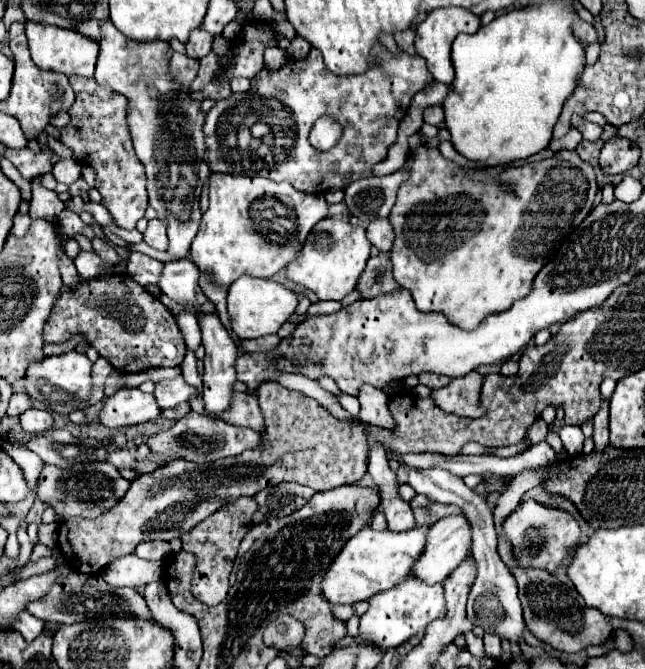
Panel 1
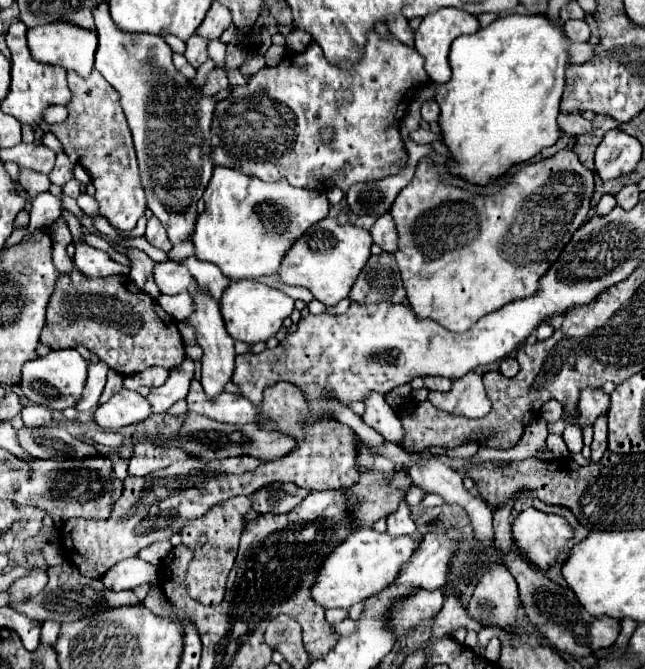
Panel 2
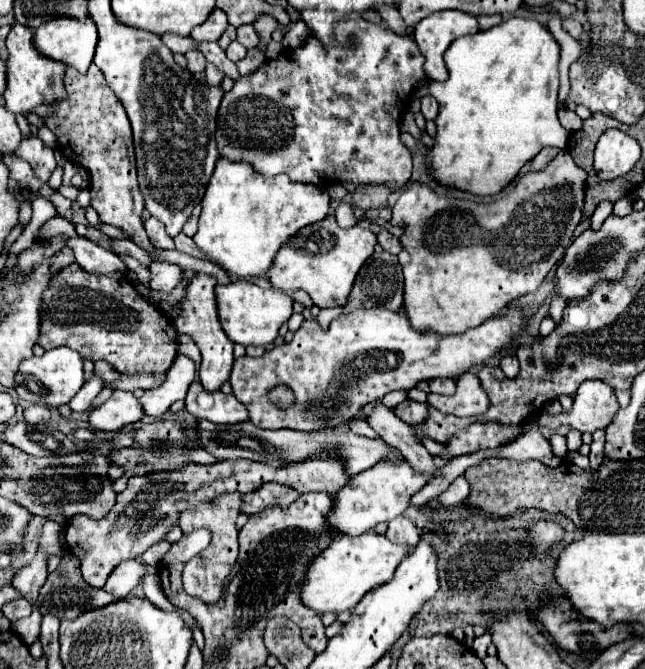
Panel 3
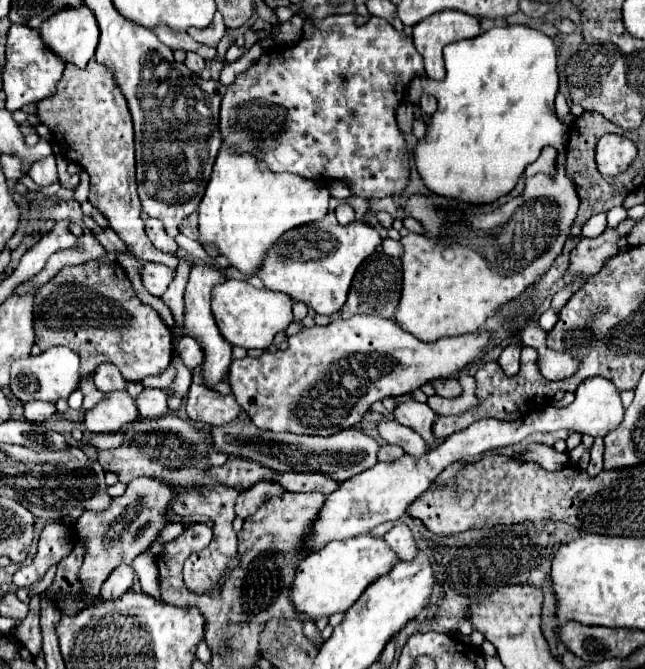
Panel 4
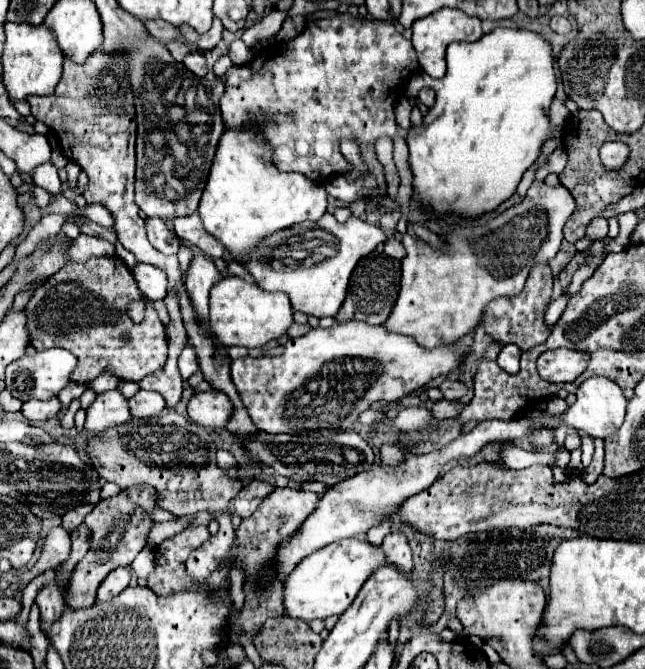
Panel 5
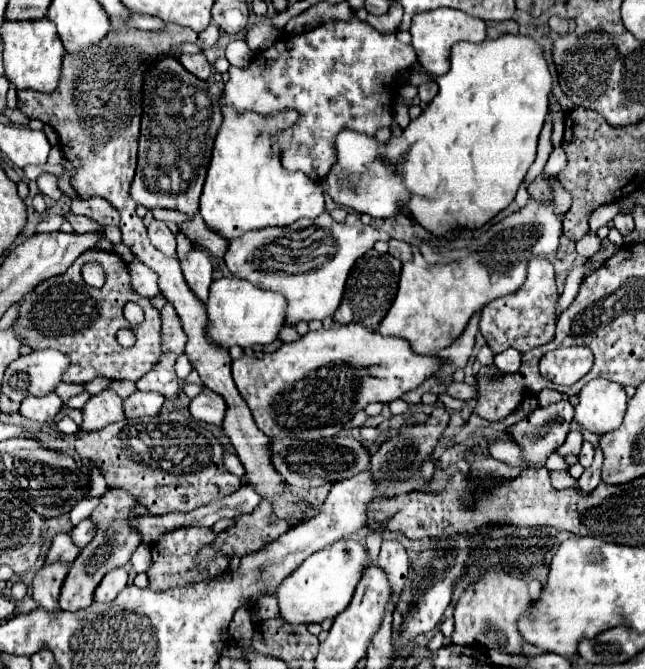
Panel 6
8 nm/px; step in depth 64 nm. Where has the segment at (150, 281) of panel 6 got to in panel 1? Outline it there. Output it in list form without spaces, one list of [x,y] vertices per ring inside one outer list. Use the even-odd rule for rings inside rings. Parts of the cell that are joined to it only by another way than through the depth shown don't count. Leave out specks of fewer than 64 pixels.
[[[174,260],[166,262],[162,268],[162,276],[158,280],[158,288],[176,302],[188,302],[194,306],[196,288],[198,288],[198,268],[192,260]]]

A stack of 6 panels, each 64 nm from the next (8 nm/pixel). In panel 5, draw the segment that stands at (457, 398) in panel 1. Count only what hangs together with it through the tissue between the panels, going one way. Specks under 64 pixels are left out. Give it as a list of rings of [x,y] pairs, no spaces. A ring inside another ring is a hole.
[[[440,400],[440,402],[436,402],[434,408],[432,408],[432,416],[434,416],[434,420],[438,420],[438,422],[444,422],[444,420],[448,420],[448,418],[456,418],[458,412],[460,412],[460,406],[462,406],[460,402]]]

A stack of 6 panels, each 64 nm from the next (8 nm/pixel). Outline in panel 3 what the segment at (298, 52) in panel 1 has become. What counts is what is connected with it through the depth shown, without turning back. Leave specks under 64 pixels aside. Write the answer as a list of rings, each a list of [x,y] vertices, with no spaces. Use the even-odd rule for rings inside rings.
[[[298,20],[298,22],[294,22],[294,24],[288,24],[286,26],[286,32],[284,32],[284,40],[282,40],[282,46],[286,48],[286,50],[294,50],[296,46],[300,46],[302,44],[302,40],[306,38],[306,28],[304,28],[304,24],[302,24],[302,20]]]

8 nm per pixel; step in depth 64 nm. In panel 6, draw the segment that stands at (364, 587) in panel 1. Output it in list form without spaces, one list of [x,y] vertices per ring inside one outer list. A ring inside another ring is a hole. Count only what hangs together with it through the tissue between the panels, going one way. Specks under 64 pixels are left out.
[[[338,540],[336,544],[308,556],[278,586],[276,600],[280,608],[280,618],[288,624],[312,624],[338,616],[350,604],[366,564],[368,554],[362,548],[362,544],[354,540]]]

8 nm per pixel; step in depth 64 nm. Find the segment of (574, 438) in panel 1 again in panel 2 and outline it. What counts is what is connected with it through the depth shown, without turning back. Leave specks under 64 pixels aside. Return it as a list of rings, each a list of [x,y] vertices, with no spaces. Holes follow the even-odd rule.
[[[570,424],[566,430],[564,430],[564,442],[566,442],[566,446],[568,446],[568,450],[572,452],[572,454],[576,454],[576,452],[580,452],[582,450],[582,430],[576,426],[576,424]]]

